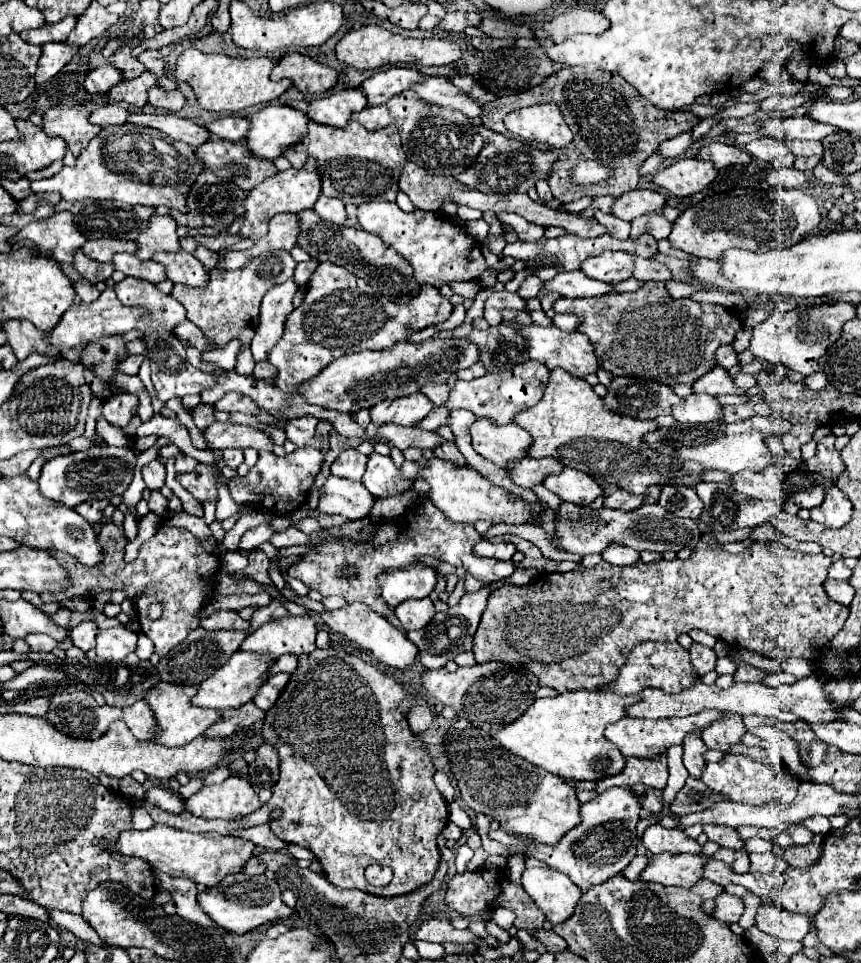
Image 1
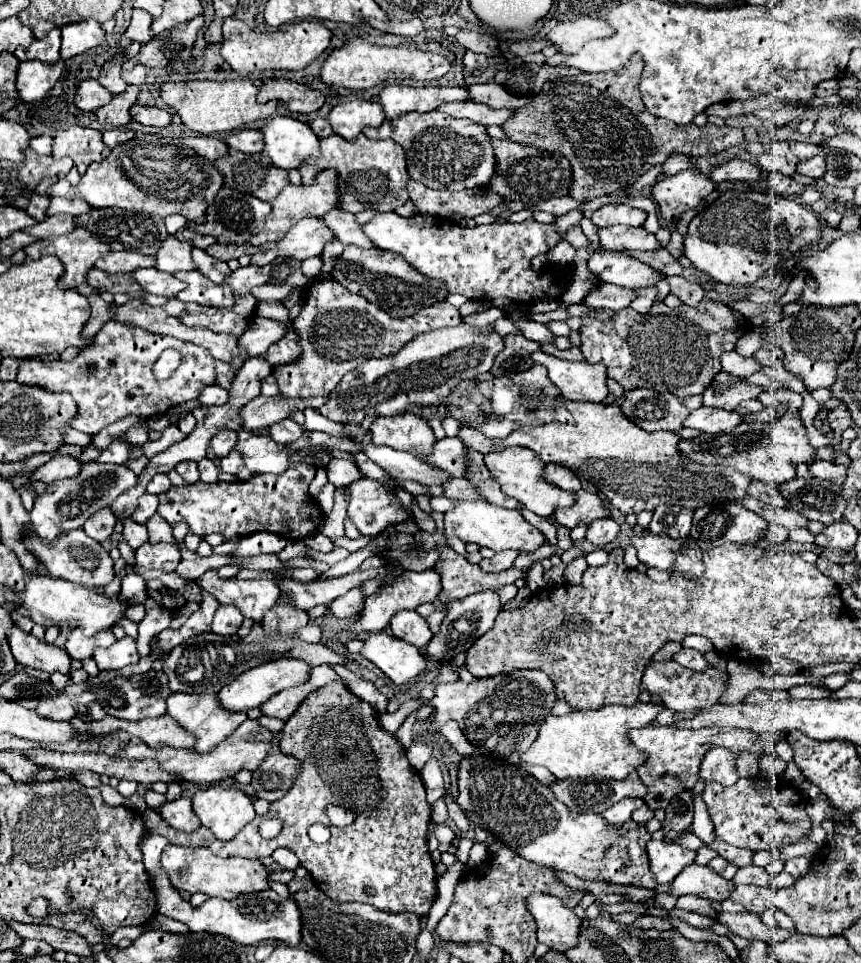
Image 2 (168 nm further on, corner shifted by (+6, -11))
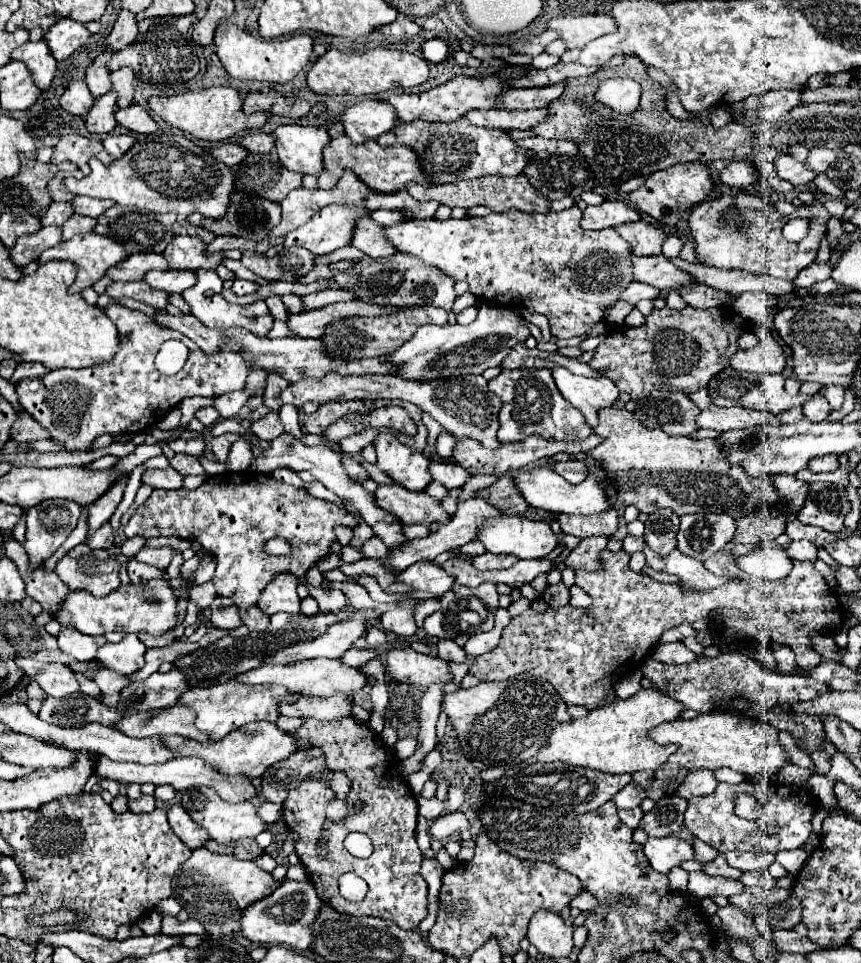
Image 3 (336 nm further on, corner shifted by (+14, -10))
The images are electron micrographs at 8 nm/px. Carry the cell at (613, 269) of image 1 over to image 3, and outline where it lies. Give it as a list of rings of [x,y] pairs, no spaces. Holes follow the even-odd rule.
[[[634,256],[634,280],[650,284],[660,290],[678,290],[678,288],[690,288],[696,284],[696,280],[684,272],[678,270],[666,256]]]

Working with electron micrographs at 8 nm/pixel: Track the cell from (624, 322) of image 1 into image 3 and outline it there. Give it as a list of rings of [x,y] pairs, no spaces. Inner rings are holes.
[[[686,306],[684,310],[654,310],[646,324],[638,328],[622,326],[622,330],[612,330],[610,336],[600,344],[594,358],[590,360],[590,366],[594,370],[606,372],[606,376],[618,386],[620,392],[630,394],[632,400],[642,400],[652,390],[680,390],[686,394],[698,392],[704,388],[718,372],[722,372],[730,364],[730,356],[734,356],[738,348],[738,338],[748,330],[748,322],[734,312],[730,306],[720,308],[708,308],[708,310],[696,310],[692,306]]]

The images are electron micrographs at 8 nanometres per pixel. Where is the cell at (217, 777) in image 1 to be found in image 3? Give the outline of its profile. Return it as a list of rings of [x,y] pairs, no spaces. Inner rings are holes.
[[[180,804],[170,806],[170,810],[168,810],[168,822],[170,822],[174,834],[176,834],[190,850],[202,848],[202,846],[208,842],[208,838],[210,838],[208,832],[206,832],[204,828],[200,828]]]

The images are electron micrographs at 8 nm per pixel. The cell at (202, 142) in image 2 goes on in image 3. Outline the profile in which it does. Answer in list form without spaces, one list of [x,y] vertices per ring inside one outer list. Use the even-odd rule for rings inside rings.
[[[222,144],[222,146],[216,146],[212,150],[212,154],[214,154],[214,158],[222,160],[226,166],[236,166],[248,156],[248,150],[238,144]]]

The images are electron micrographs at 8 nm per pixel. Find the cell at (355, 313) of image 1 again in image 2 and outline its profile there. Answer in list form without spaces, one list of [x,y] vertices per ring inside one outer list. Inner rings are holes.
[[[316,279],[304,291],[302,311],[292,323],[302,353],[294,363],[274,367],[272,375],[278,383],[280,395],[288,399],[314,399],[326,397],[338,385],[338,379],[346,371],[358,367],[362,361],[394,355],[416,335],[442,327],[456,327],[462,323],[462,317],[456,307],[448,305],[446,301],[438,301],[412,317],[394,319],[380,307],[368,303],[362,295],[346,291],[338,281]]]

